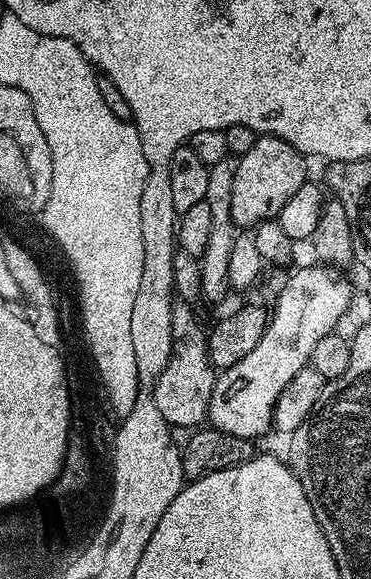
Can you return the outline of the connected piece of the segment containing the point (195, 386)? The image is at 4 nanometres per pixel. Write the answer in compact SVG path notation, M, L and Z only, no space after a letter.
M176 301L173 308L173 348L169 356L169 364L165 364L165 372L156 380L153 394L161 394L161 416L165 416L167 425L172 428L191 426L199 428L208 421L209 400L213 396L213 388L217 377L216 367L211 365L211 352L207 349L208 331L203 330L201 323L188 303Z

